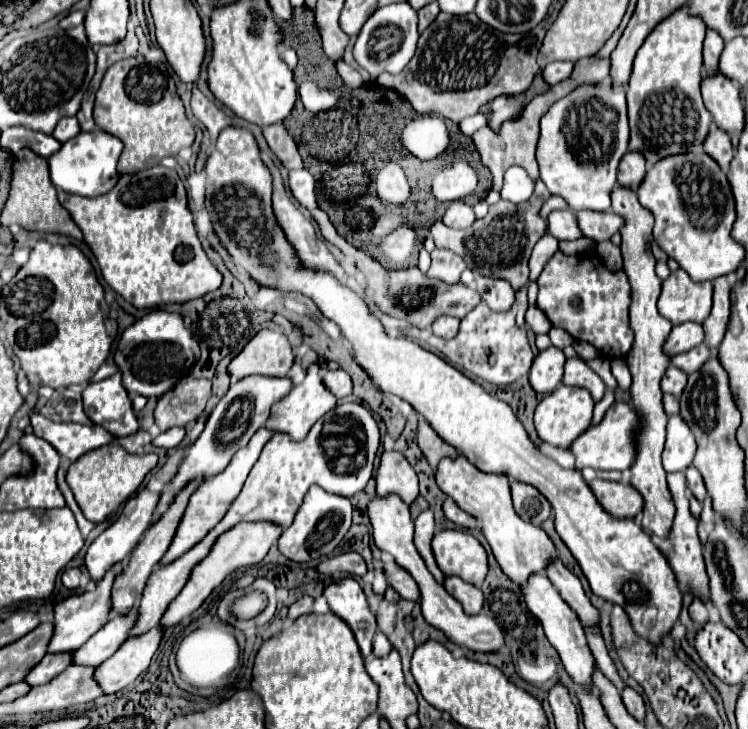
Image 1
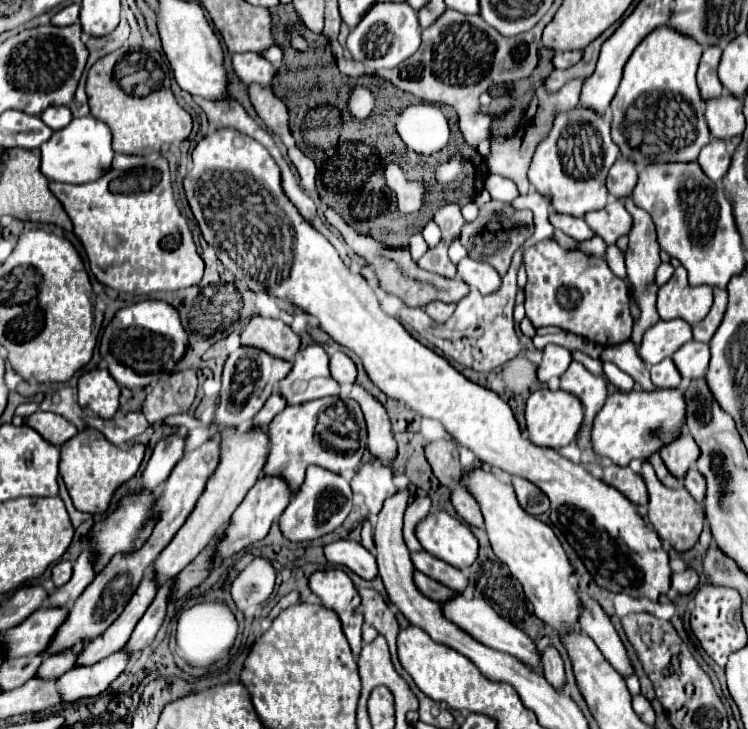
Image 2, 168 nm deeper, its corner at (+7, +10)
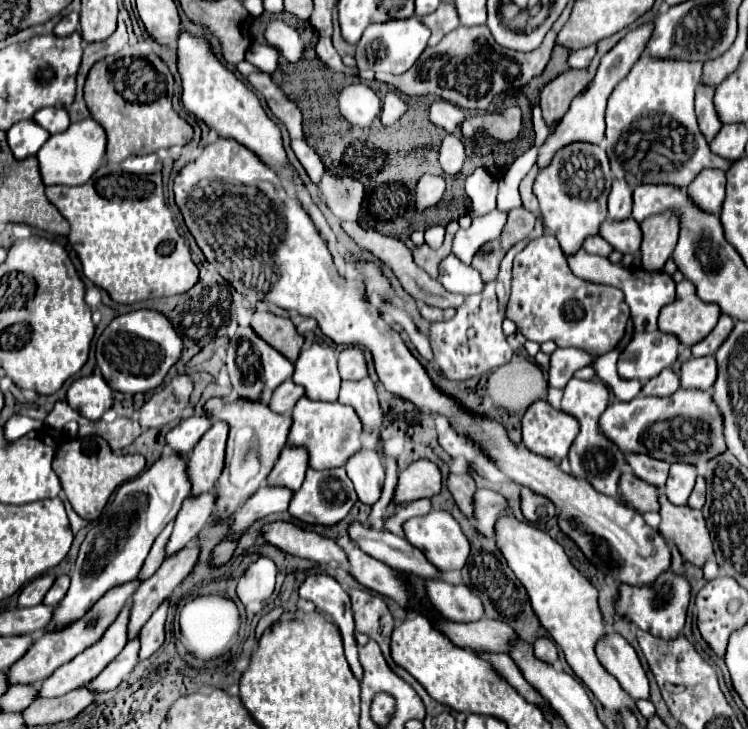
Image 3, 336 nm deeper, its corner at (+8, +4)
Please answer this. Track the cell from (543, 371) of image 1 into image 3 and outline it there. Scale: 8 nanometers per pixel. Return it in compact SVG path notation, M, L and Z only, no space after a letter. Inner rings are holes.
M556 348L550 356L550 368L548 368L548 386L552 388L564 388L566 382L572 378L572 374L592 364L594 356L586 354L578 348Z

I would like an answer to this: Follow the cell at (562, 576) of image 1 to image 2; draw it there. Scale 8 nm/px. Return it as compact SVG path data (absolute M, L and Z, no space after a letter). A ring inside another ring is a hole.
M589 600L587 610L581 612L579 628L581 628L581 632L585 632L597 644L597 648L603 652L603 656L609 660L609 664L621 676L627 678L627 676L635 674L623 640L619 638L609 616L603 614L603 608L595 600Z

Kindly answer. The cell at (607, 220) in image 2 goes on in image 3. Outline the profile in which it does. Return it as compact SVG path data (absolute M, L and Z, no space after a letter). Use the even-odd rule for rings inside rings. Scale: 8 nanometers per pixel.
M606 218L604 226L600 226L600 236L622 254L636 254L642 242L642 232L634 218L626 218L624 222L612 222Z

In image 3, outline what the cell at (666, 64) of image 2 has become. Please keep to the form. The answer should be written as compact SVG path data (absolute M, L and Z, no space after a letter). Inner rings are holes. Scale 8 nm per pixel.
M646 54L632 66L628 76L614 88L606 110L606 154L616 178L624 178L630 186L636 184L674 184L686 188L702 168L728 170L732 162L724 162L712 154L708 140L700 134L694 114L694 90L702 76L700 62L672 62L672 58L648 58Z

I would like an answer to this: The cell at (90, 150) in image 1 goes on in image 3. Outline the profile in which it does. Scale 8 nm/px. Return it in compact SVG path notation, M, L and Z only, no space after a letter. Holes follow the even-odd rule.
M92 118L70 124L66 132L60 132L48 138L48 142L40 148L38 160L40 160L42 180L46 186L52 186L52 184L80 186L88 182L88 178L92 178L92 174L100 166L106 164L106 132Z

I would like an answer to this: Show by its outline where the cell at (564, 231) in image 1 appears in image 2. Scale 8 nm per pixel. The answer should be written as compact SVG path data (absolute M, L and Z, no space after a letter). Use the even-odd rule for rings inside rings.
M551 212L549 216L551 224L559 230L563 230L565 234L573 236L575 240L579 242L585 242L585 240L591 240L595 236L595 232L587 226L585 220L577 220L577 218L571 218L571 216L557 216L557 212Z

